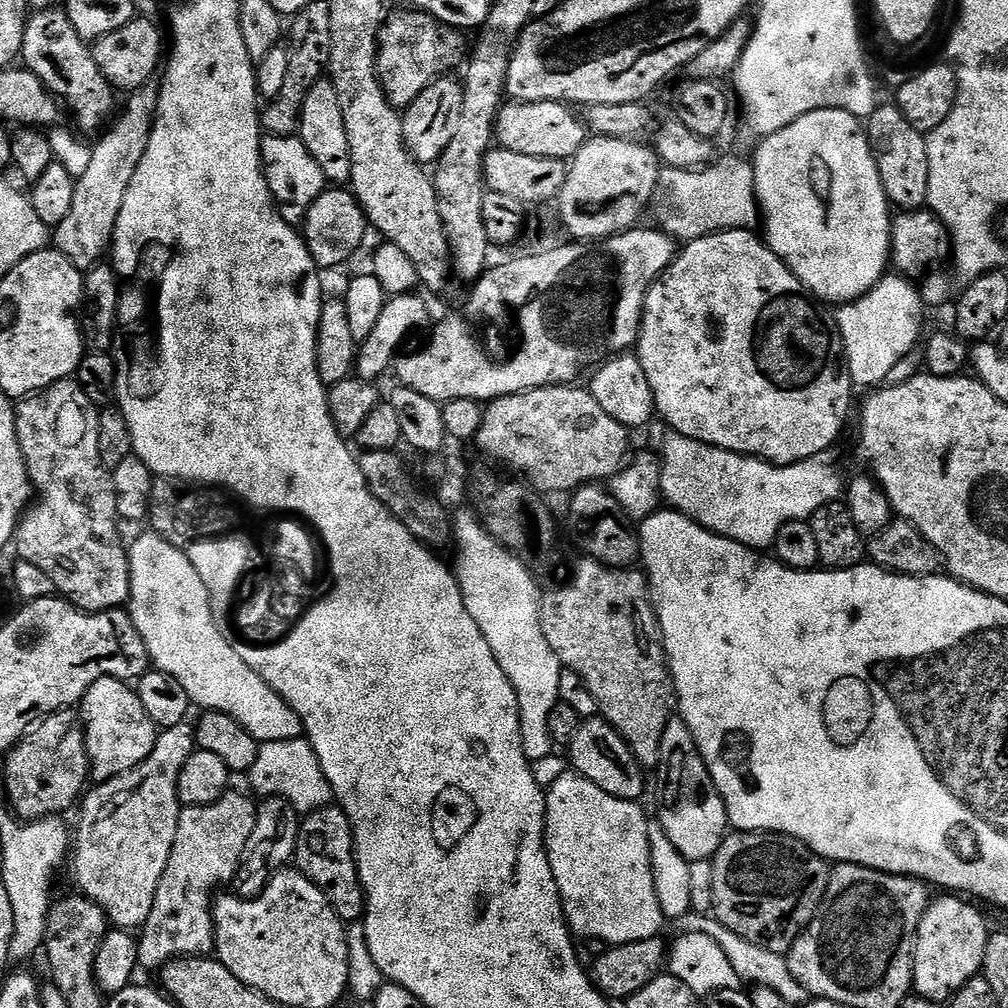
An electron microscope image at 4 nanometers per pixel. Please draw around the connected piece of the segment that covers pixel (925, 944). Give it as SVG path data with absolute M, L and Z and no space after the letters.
M948 898L952 900L933 899L928 905L925 916L920 919L918 947L912 953L912 983L918 989L919 995L930 1000L943 1001L957 992L961 986L983 969L984 955L988 945L990 928L984 925L984 916L976 908L968 908L969 901L964 898Z

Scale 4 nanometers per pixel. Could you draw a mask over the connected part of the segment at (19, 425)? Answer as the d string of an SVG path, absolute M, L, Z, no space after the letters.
M69 378L19 401L15 405L14 415L16 437L28 467L28 478L38 497L35 502L29 503L16 525L15 555L46 570L46 574L50 574L54 582L56 592L81 612L110 612L127 605L130 594L128 548L120 541L121 525L116 515L112 477L100 463L100 414L97 405L92 404L90 398L86 398L82 386L75 379Z

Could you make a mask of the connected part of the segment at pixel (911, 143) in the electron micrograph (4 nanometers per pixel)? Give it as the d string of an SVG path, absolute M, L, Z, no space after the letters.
M888 102L885 108L871 109L866 120L866 135L882 178L882 186L888 195L889 205L904 212L921 211L928 203L930 186L930 158L925 133L914 130L906 118L902 118L895 103Z

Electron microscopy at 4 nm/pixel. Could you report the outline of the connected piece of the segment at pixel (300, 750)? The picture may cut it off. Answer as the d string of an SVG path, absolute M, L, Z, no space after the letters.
M307 739L271 740L260 744L252 768L246 773L246 779L252 783L253 793L261 792L261 797L280 796L290 802L301 814L317 812L333 803L332 787L326 782L326 774L318 766L318 758L308 745Z

